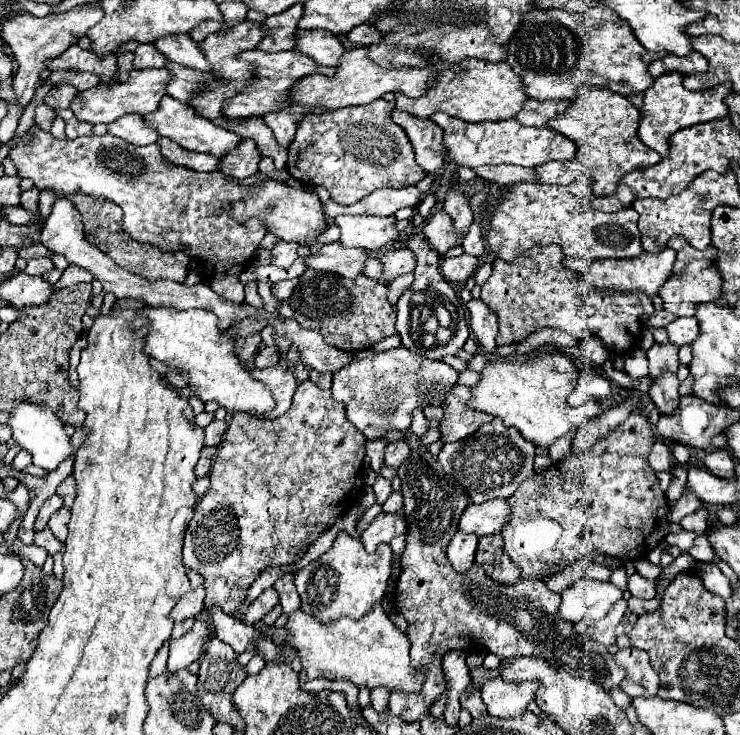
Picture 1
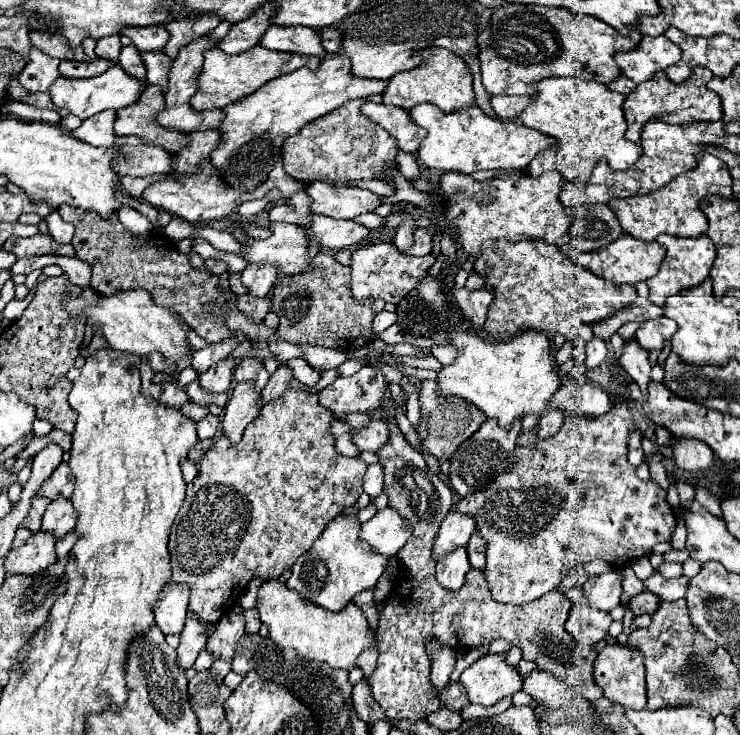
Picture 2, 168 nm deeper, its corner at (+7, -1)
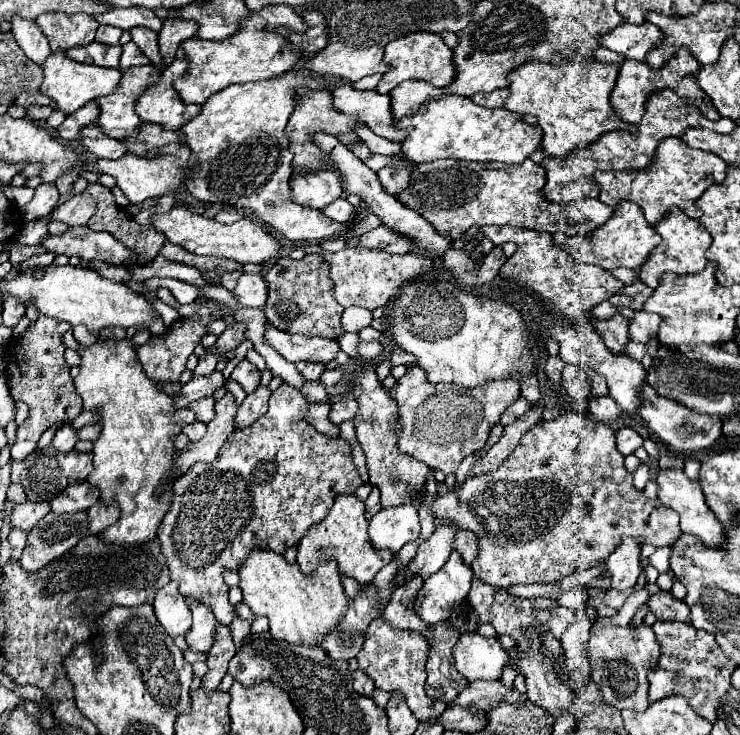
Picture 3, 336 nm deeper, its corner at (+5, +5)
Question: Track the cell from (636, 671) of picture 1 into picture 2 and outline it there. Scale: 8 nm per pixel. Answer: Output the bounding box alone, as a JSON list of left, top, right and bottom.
[594,644,646,710]

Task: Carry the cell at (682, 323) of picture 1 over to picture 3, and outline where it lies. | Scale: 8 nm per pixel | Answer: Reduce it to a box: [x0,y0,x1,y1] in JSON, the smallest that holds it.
[628,312,660,344]

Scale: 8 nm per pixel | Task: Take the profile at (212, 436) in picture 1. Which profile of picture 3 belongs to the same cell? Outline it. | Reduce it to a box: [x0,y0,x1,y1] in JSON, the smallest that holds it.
[192,396,214,422]

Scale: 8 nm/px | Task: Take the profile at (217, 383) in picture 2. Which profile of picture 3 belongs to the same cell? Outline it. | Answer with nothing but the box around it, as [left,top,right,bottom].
[172,372,224,410]

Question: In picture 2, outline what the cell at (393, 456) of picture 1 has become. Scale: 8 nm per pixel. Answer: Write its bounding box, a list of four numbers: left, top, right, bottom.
[354,420,390,452]

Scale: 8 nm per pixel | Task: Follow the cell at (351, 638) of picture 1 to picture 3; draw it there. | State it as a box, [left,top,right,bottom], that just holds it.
[238,550,348,646]

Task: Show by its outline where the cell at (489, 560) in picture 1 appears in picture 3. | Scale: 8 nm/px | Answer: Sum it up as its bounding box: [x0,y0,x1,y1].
[454,530,476,564]

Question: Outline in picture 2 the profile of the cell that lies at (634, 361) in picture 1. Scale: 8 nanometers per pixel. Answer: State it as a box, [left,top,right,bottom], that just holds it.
[456,376,676,604]

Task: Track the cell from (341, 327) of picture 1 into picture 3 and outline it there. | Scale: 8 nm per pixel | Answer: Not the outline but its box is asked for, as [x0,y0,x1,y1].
[264,256,342,340]

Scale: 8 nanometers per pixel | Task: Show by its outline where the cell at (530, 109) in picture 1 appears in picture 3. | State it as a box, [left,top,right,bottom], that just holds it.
[470,88,508,108]

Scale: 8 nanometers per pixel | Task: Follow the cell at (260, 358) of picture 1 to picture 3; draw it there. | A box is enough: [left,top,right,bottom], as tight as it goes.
[232,360,260,394]

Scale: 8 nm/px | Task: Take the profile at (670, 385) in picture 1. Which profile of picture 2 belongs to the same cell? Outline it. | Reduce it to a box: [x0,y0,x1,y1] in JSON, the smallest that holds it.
[620,340,650,396]

